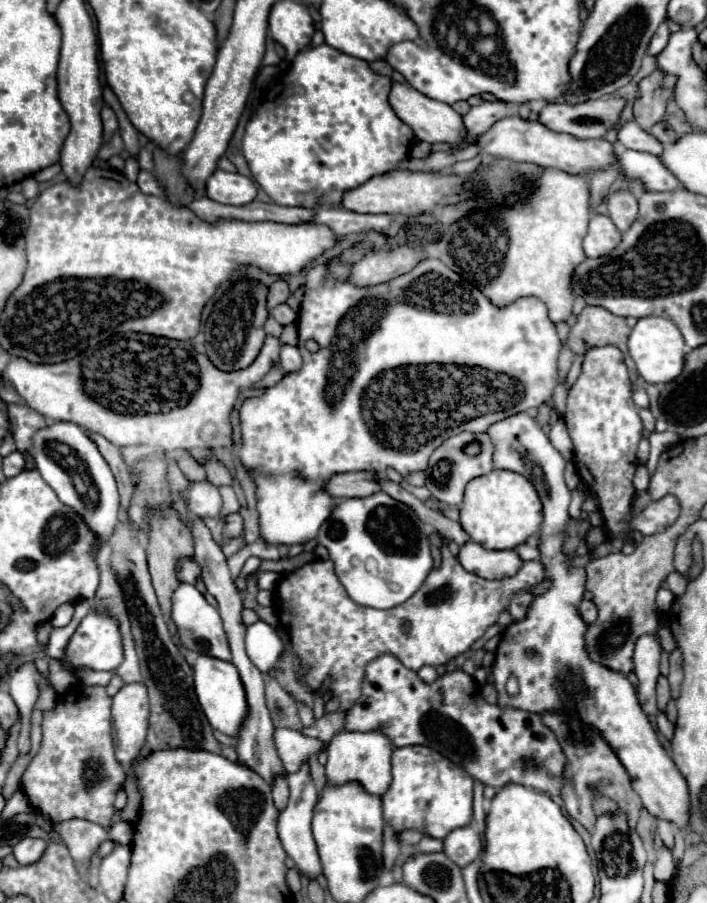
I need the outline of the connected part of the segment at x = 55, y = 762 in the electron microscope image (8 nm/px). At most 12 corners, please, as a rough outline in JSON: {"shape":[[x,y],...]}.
{"shape":[[68,694],[22,776],[52,824],[110,828],[126,774],[112,698]]}

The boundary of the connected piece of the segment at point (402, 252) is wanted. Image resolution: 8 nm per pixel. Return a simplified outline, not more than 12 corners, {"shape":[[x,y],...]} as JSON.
{"shape":[[408,246],[368,252],[352,266],[358,288],[406,274],[424,258]]}

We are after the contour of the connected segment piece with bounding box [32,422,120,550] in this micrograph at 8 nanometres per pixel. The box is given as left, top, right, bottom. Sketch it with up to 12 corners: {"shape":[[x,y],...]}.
{"shape":[[52,422],[34,434],[44,482],[94,532],[118,524],[110,466],[86,430]]}

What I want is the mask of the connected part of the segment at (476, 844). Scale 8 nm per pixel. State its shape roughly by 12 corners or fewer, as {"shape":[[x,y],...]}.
{"shape":[[470,826],[452,830],[444,854],[460,868],[476,860],[482,842]]}

